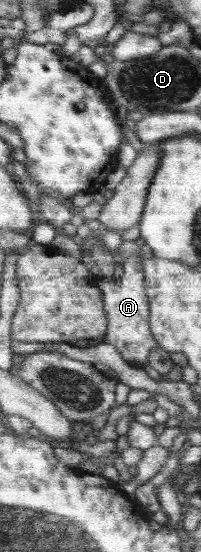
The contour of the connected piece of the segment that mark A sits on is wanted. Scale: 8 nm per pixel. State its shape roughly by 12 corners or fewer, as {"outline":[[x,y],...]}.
{"outline":[[138,256],[119,278],[101,278],[111,343],[144,369],[160,347],[149,322]]}

